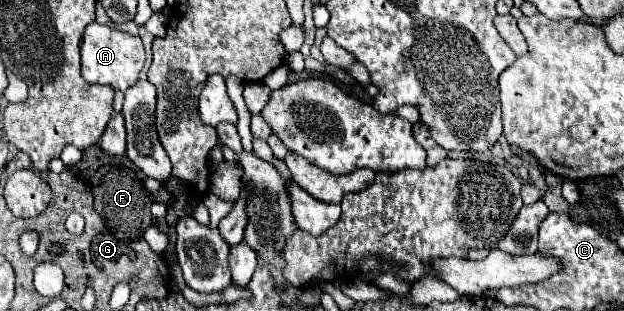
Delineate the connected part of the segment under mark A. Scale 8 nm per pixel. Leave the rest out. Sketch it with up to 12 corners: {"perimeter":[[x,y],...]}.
{"perimeter":[[99,25],[85,29],[85,81],[129,89],[145,51],[139,37]]}

